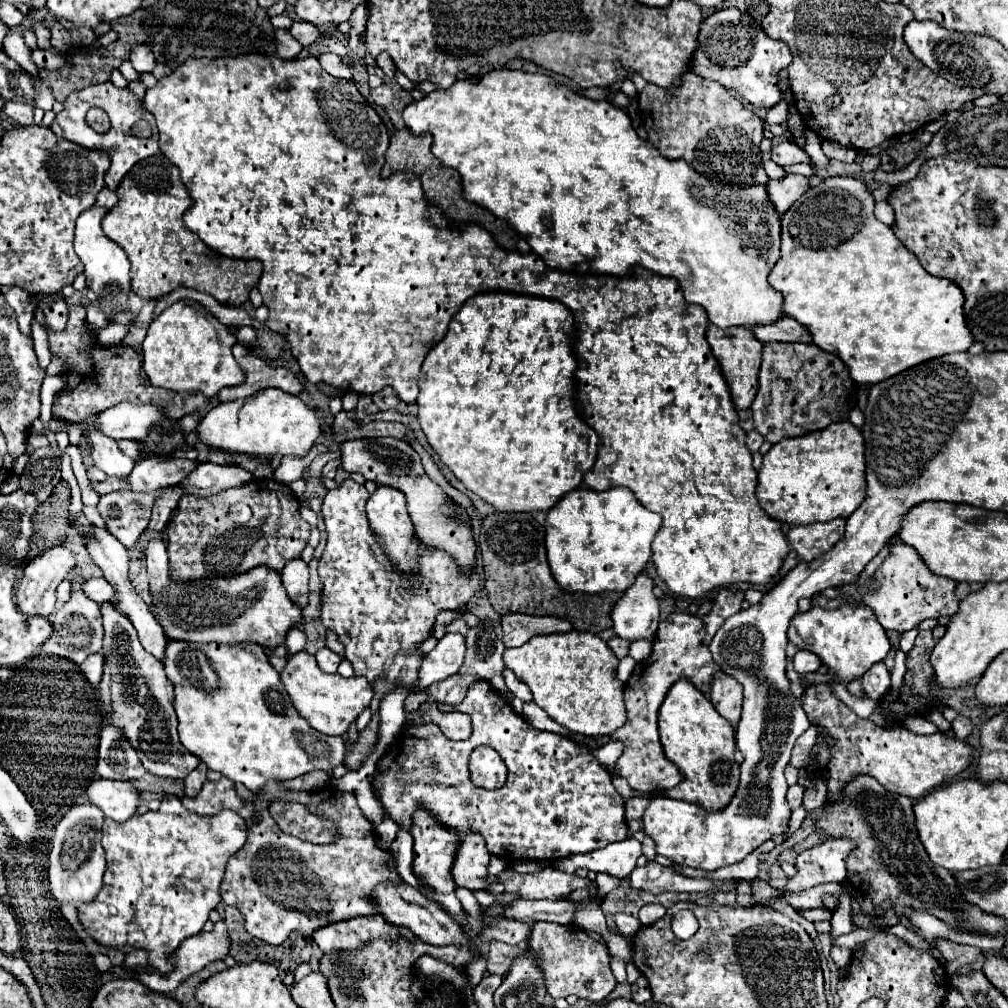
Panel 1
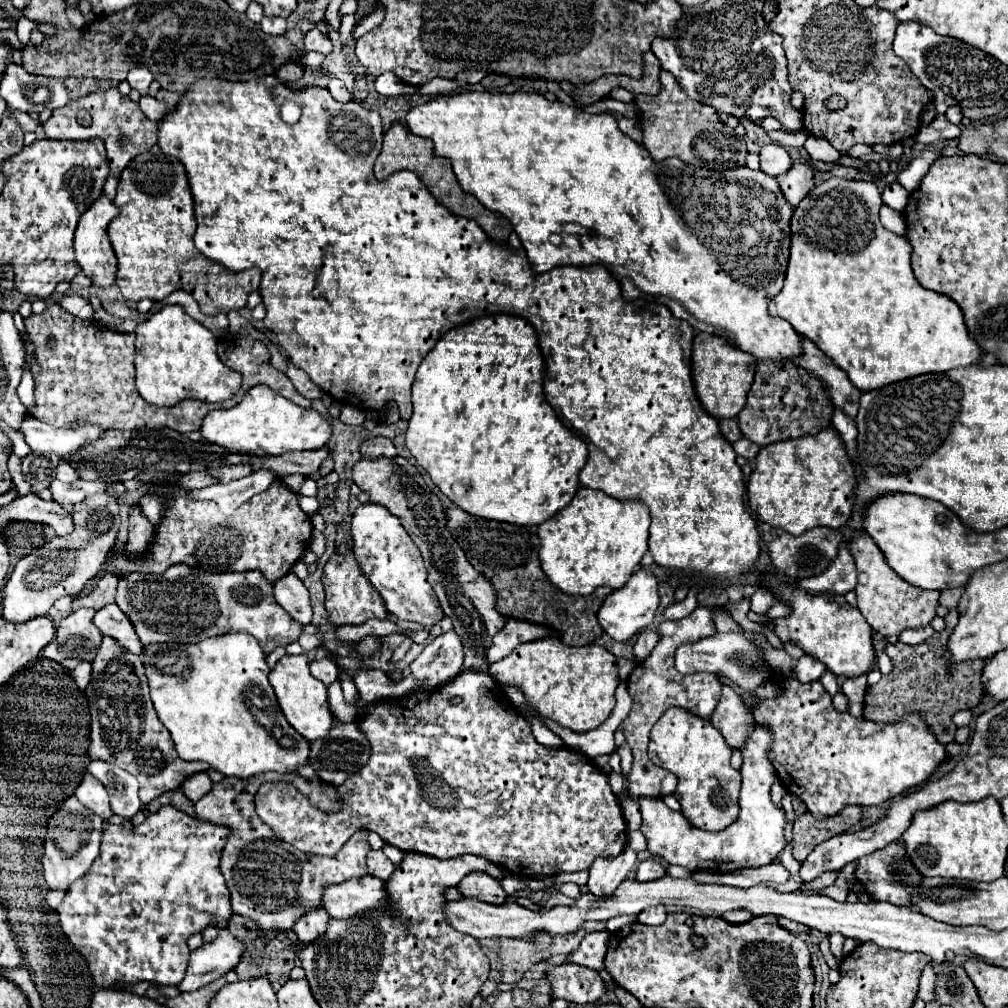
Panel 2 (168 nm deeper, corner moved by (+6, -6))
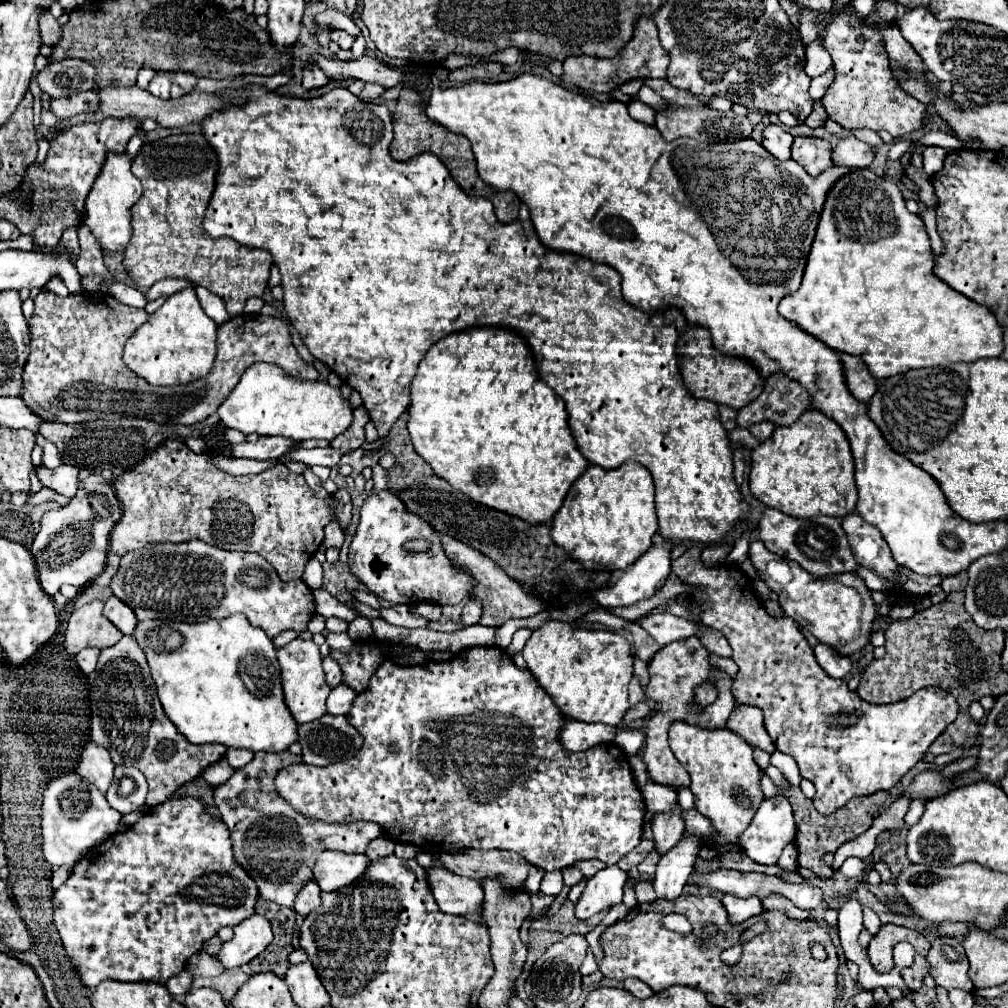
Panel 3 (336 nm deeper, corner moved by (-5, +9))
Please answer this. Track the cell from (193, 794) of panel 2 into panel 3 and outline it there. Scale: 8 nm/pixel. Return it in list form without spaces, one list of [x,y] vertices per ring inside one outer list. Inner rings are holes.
[[[223,758],[223,760],[219,760],[217,764],[211,764],[201,776],[203,776],[211,786],[219,786],[219,784],[227,782],[227,780],[233,776],[233,772],[235,772],[235,768],[231,768],[229,762]]]

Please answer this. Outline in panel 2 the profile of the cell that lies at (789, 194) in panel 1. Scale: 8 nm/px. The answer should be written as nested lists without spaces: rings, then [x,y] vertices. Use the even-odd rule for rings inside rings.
[[[794,163],[788,173],[776,177],[780,191],[790,207],[796,207],[800,203],[800,199],[804,195],[808,195],[808,191],[814,189],[812,177],[814,177],[814,171],[806,163]]]

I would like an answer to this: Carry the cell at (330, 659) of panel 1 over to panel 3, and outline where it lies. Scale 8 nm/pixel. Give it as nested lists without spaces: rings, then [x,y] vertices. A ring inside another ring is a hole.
[[[327,656],[327,658],[323,658],[323,670],[325,670],[325,682],[331,688],[337,688],[341,684],[341,668],[339,668],[339,664],[331,656]]]

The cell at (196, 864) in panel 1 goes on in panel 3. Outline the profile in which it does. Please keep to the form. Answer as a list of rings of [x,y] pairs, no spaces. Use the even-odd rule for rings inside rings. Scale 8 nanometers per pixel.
[[[171,798],[163,804],[159,804],[157,808],[151,808],[147,814],[143,814],[139,818],[137,824],[133,824],[125,832],[117,832],[115,836],[107,838],[103,844],[99,844],[99,848],[93,848],[83,860],[79,860],[79,864],[75,864],[67,882],[53,892],[53,920],[55,920],[57,932],[61,936],[61,942],[65,946],[65,952],[71,958],[75,970],[81,974],[81,982],[85,984],[85,988],[93,990],[103,980],[119,980],[119,982],[151,980],[151,982],[165,984],[171,976],[179,974],[185,968],[187,960],[195,952],[199,952],[201,946],[219,932],[219,928],[223,928],[223,926],[233,928],[233,926],[241,924],[243,920],[247,920],[249,916],[253,916],[257,898],[259,898],[259,890],[255,888],[255,880],[251,880],[251,876],[247,876],[247,872],[243,872],[243,868],[239,868],[239,864],[235,864],[227,824],[223,824],[223,820],[211,818],[205,812],[205,806],[195,798]]]

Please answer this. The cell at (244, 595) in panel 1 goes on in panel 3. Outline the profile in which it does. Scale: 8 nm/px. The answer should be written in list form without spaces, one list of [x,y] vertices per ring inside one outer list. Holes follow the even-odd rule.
[[[201,540],[155,544],[143,548],[143,552],[125,552],[119,570],[111,578],[111,590],[135,612],[137,620],[207,622],[241,612],[251,626],[261,628],[269,638],[283,630],[307,630],[307,622],[315,614],[313,594],[303,580],[283,582],[265,558],[219,550]]]

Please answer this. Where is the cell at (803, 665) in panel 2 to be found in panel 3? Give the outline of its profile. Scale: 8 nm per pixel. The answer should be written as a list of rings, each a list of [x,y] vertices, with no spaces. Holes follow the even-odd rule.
[[[817,644],[815,646],[815,658],[819,662],[819,666],[833,678],[845,678],[851,672],[851,658],[849,656],[841,656],[837,654],[831,646],[827,644]]]

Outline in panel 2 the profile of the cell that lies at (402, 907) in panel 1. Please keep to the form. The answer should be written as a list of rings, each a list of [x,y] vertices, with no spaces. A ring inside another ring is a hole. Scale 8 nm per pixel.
[[[372,875],[328,885],[324,891],[324,909],[334,919],[352,919],[368,911],[388,911],[390,903],[386,881]]]

